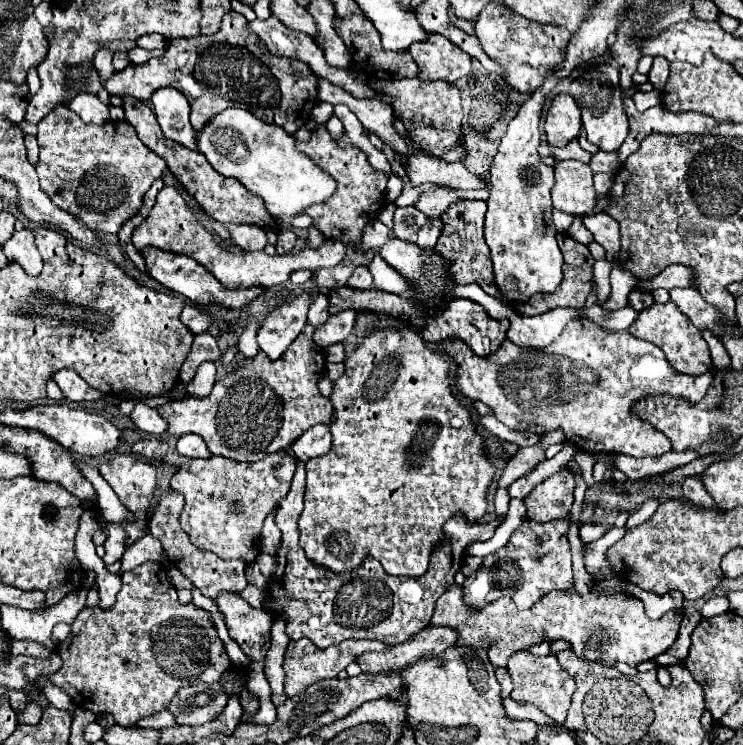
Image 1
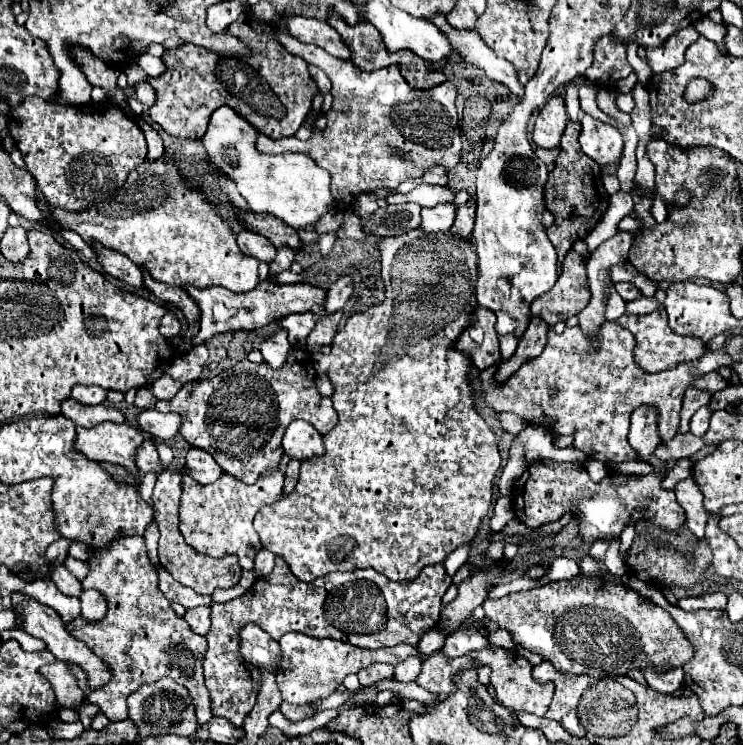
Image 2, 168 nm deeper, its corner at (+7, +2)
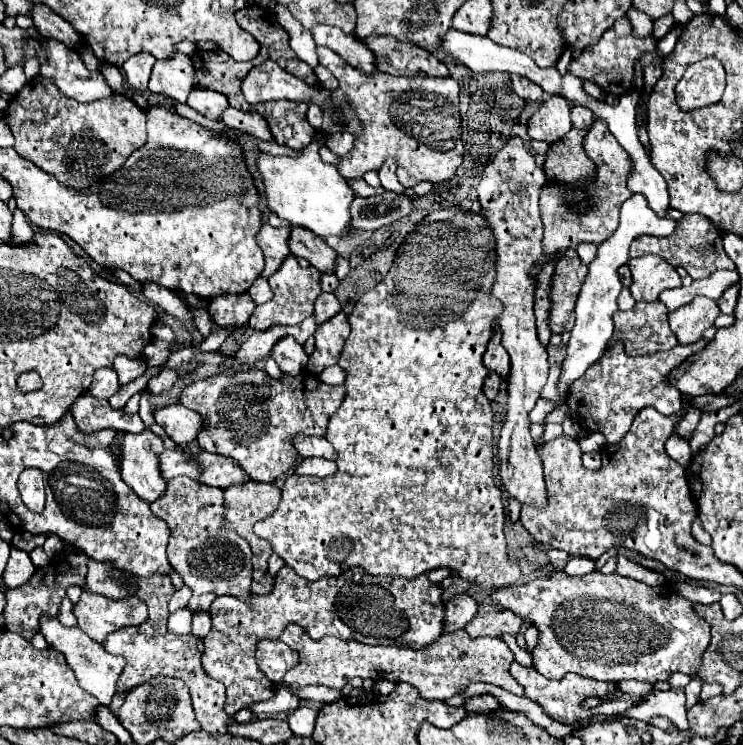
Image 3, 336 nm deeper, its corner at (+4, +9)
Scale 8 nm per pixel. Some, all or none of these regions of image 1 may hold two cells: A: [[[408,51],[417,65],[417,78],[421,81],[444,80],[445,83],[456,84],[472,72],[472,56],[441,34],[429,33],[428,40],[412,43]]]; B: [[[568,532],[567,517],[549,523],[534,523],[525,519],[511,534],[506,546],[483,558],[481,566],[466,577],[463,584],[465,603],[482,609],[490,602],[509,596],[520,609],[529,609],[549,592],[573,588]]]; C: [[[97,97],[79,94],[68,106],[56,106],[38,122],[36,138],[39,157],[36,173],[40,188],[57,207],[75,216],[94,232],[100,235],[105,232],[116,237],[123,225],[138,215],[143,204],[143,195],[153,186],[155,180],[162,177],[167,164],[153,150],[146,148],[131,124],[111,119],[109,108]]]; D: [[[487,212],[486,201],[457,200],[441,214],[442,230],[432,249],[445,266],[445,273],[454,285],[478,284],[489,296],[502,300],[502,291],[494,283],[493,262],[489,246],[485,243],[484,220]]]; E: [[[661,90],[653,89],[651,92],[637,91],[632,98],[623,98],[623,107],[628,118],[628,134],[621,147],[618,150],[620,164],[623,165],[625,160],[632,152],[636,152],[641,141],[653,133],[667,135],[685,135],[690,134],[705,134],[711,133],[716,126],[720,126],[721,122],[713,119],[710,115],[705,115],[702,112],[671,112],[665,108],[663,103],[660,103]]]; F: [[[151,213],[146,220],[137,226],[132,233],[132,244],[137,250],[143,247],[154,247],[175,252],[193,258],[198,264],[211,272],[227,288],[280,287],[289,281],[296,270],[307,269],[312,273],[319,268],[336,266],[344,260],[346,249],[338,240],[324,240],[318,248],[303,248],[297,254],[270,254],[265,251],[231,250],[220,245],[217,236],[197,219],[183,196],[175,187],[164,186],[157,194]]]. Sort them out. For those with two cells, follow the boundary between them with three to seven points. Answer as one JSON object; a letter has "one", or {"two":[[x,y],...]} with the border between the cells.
{"A":"one","B":"one","C":{"two":[[67,106],[87,123],[101,125],[110,119]]},"D":"one","E":{"two":[[632,99],[634,106],[639,111],[645,111],[657,102],[659,103]]},"F":"one"}

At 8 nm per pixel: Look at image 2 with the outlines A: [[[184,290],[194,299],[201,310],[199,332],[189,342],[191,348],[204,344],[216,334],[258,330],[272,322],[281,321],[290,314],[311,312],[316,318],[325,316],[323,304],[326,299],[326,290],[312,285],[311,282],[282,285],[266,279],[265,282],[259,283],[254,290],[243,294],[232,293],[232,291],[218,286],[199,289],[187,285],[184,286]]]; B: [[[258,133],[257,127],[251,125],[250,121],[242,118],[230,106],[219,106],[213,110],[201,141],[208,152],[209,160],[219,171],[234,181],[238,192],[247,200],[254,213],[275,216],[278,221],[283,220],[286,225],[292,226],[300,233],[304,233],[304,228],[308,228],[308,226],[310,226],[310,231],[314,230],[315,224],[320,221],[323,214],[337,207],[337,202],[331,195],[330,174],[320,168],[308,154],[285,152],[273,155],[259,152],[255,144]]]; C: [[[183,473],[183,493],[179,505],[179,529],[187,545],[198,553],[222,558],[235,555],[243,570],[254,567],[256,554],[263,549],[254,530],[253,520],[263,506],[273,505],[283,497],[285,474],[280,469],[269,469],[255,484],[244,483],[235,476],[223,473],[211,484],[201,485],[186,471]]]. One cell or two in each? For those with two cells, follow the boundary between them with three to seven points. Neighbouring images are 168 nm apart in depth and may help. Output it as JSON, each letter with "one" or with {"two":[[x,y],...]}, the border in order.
{"A":"one","B":"one","C":"one"}

